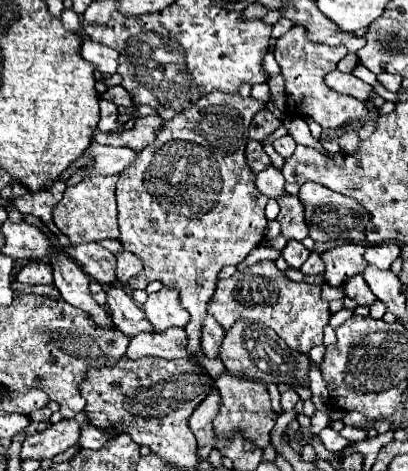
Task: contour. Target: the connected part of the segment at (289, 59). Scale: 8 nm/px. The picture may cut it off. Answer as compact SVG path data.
M293 26L287 34L283 34L275 44L275 60L281 66L281 74L285 78L285 98L287 112L291 116L311 118L321 124L325 130L341 130L353 120L365 122L371 112L365 102L353 100L353 96L345 96L341 92L333 92L325 84L325 76L337 68L339 60L347 54L345 46L327 46L315 44L305 38L305 30L301 26Z

